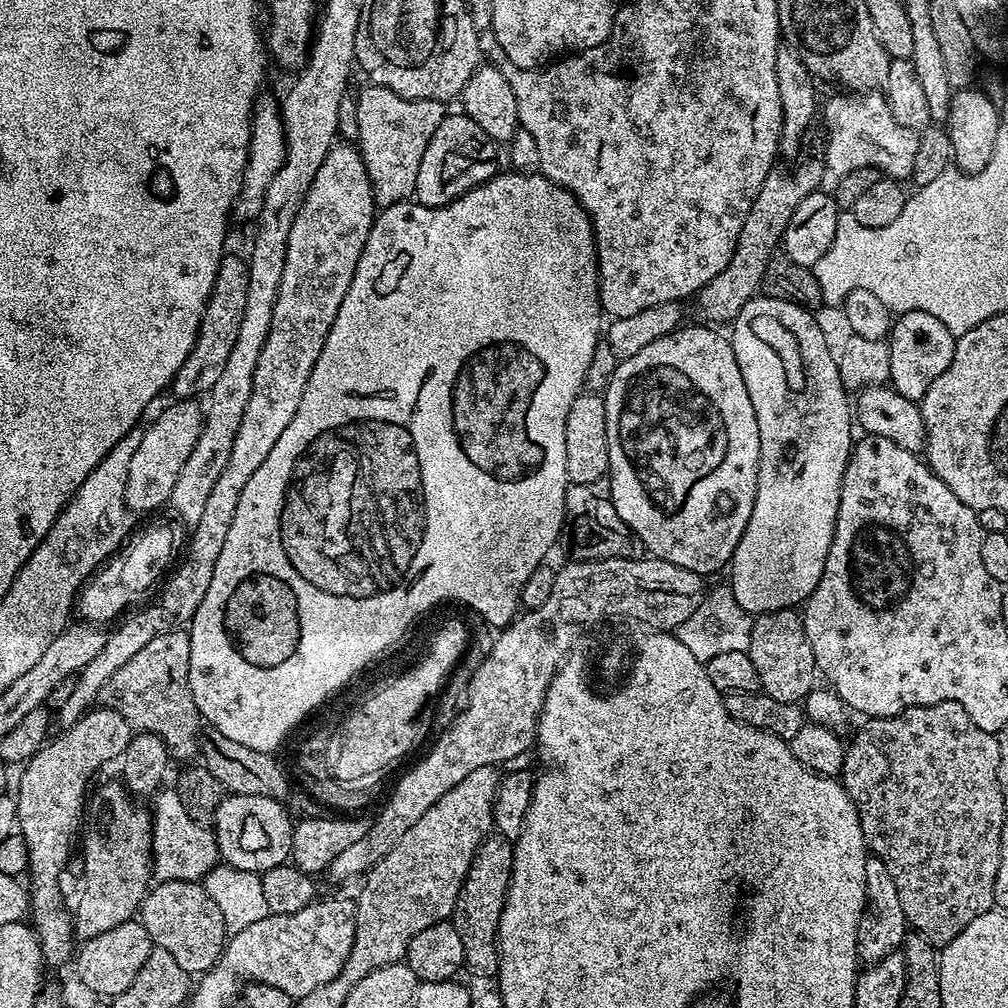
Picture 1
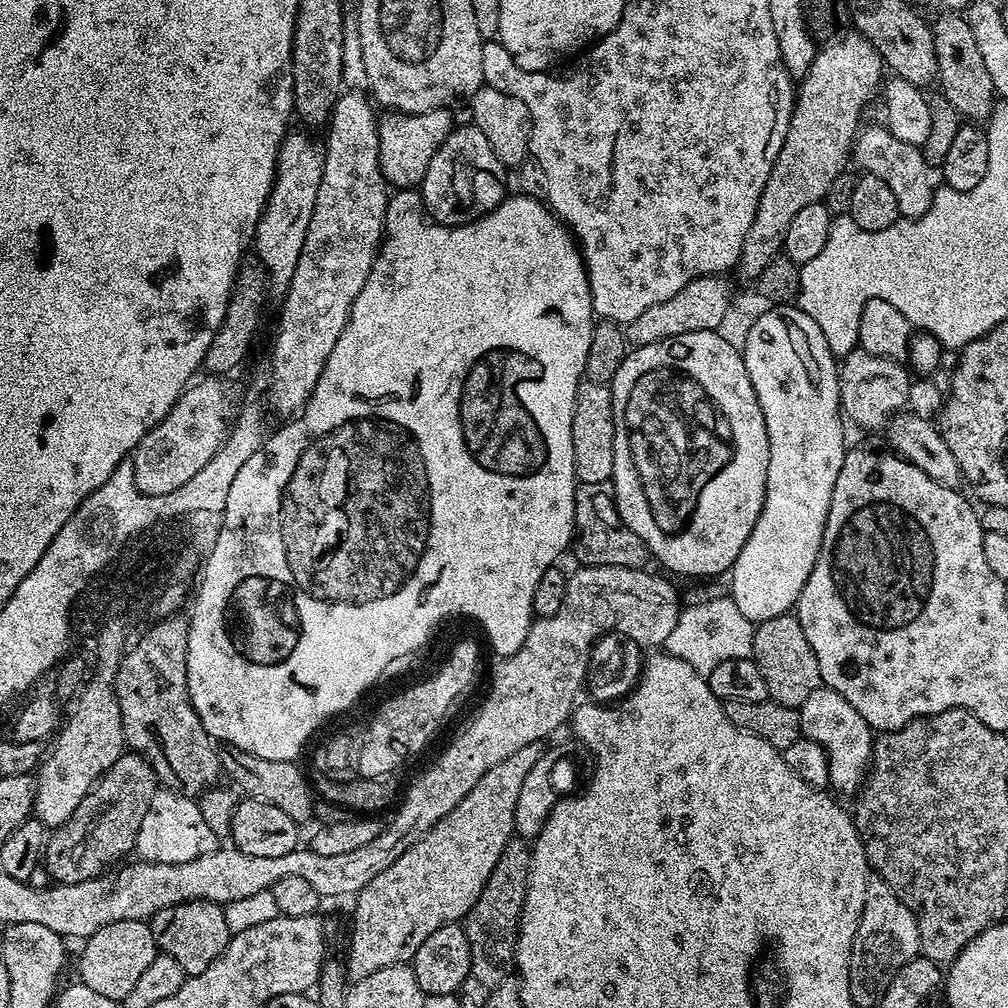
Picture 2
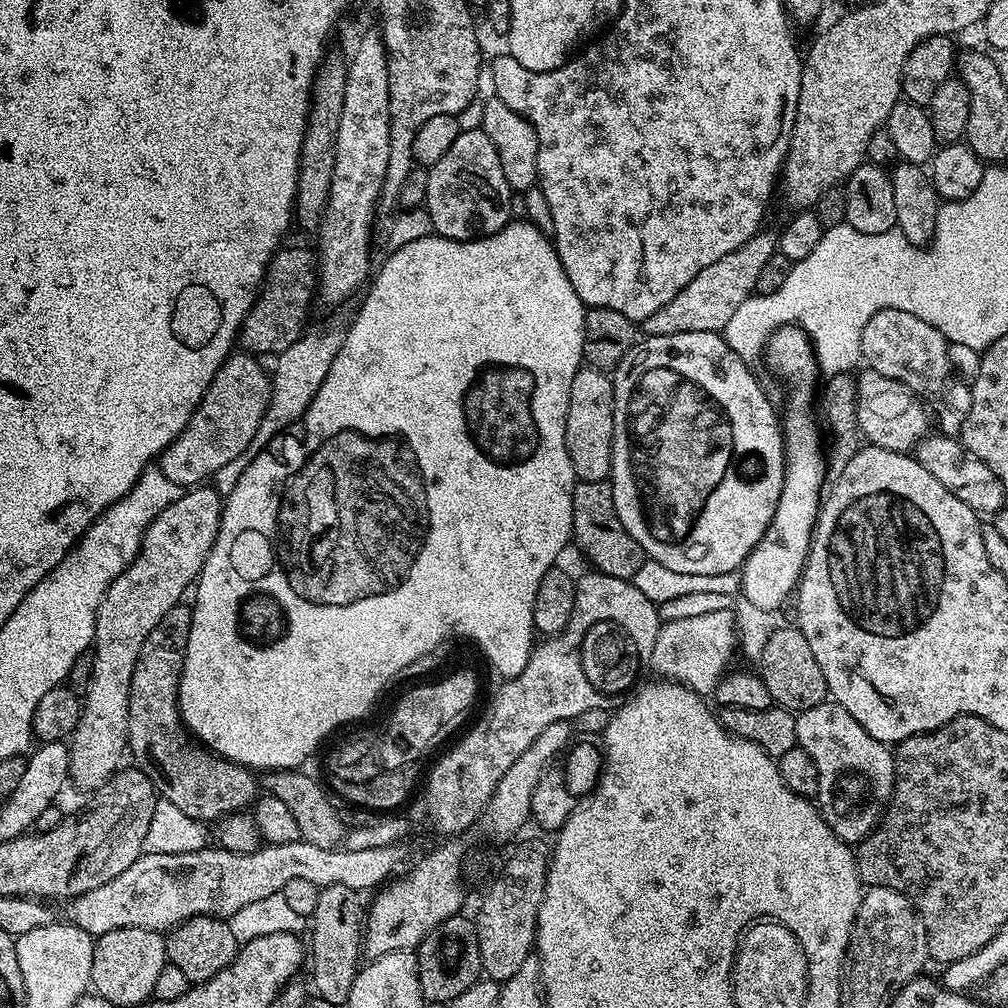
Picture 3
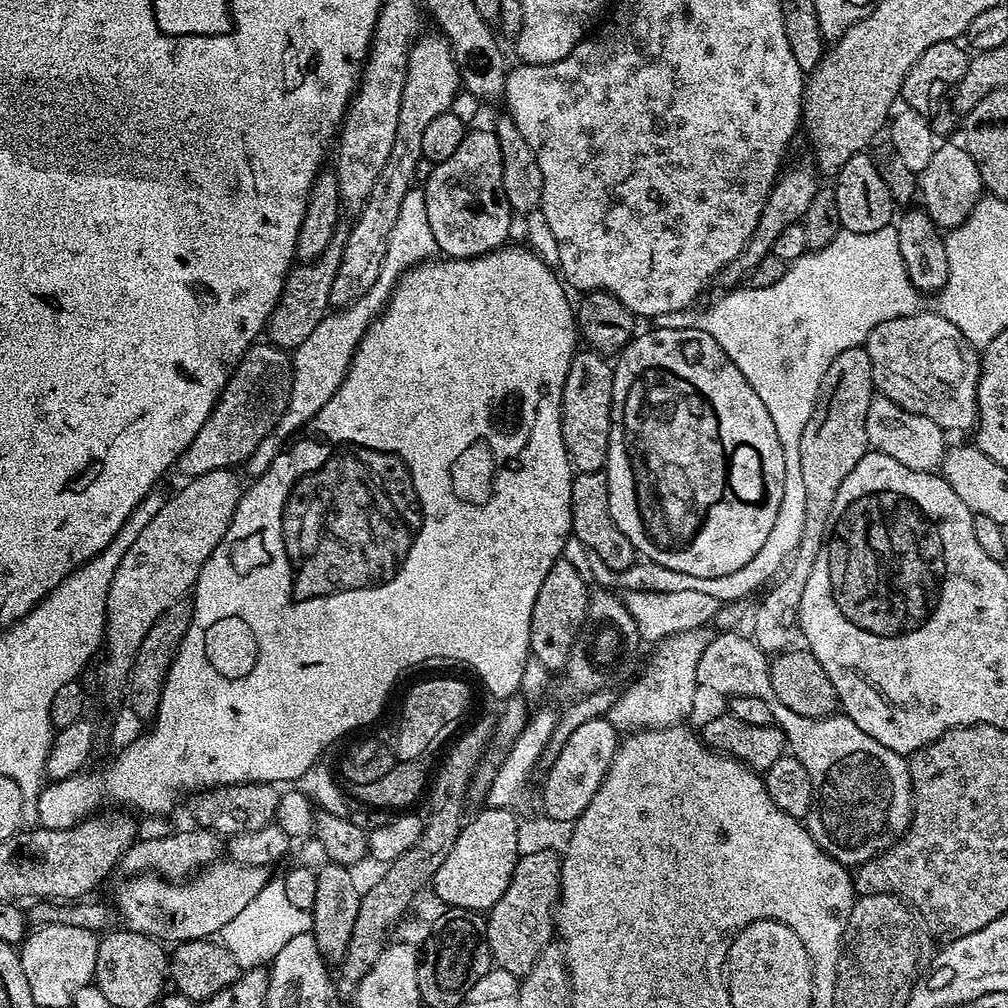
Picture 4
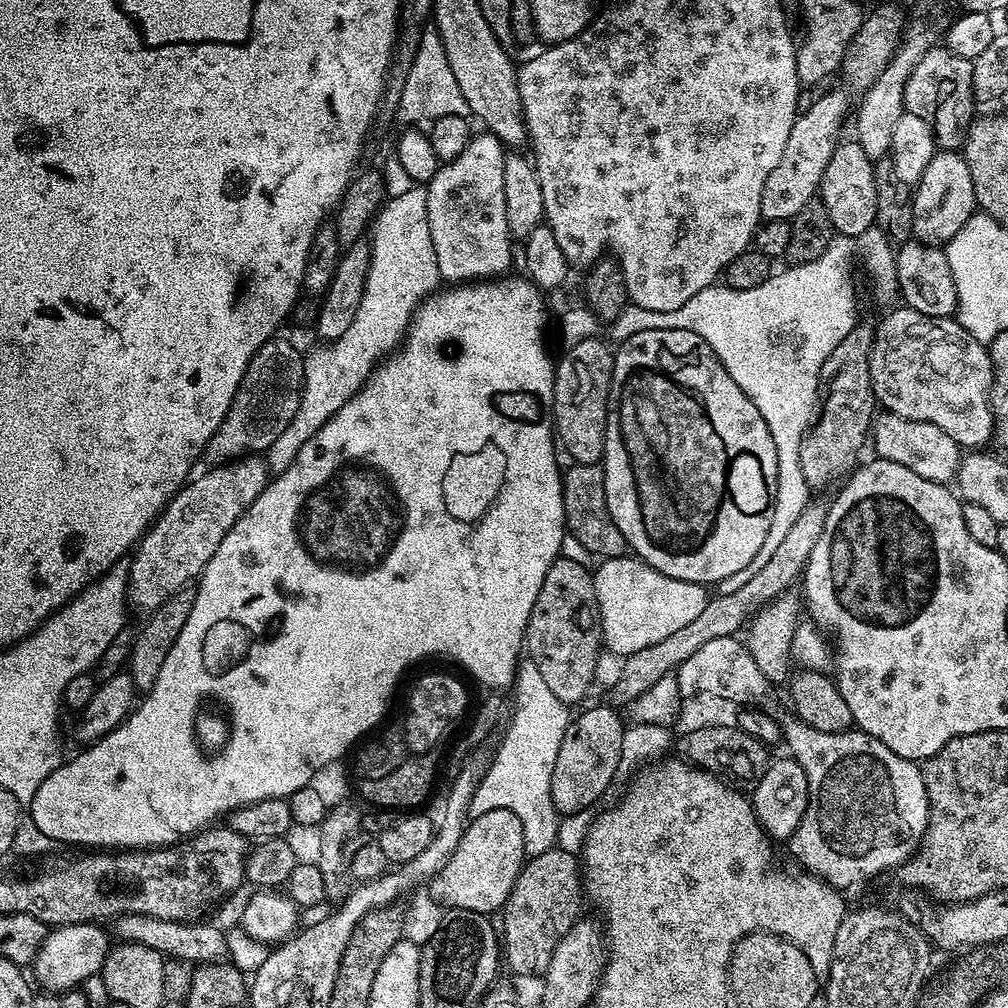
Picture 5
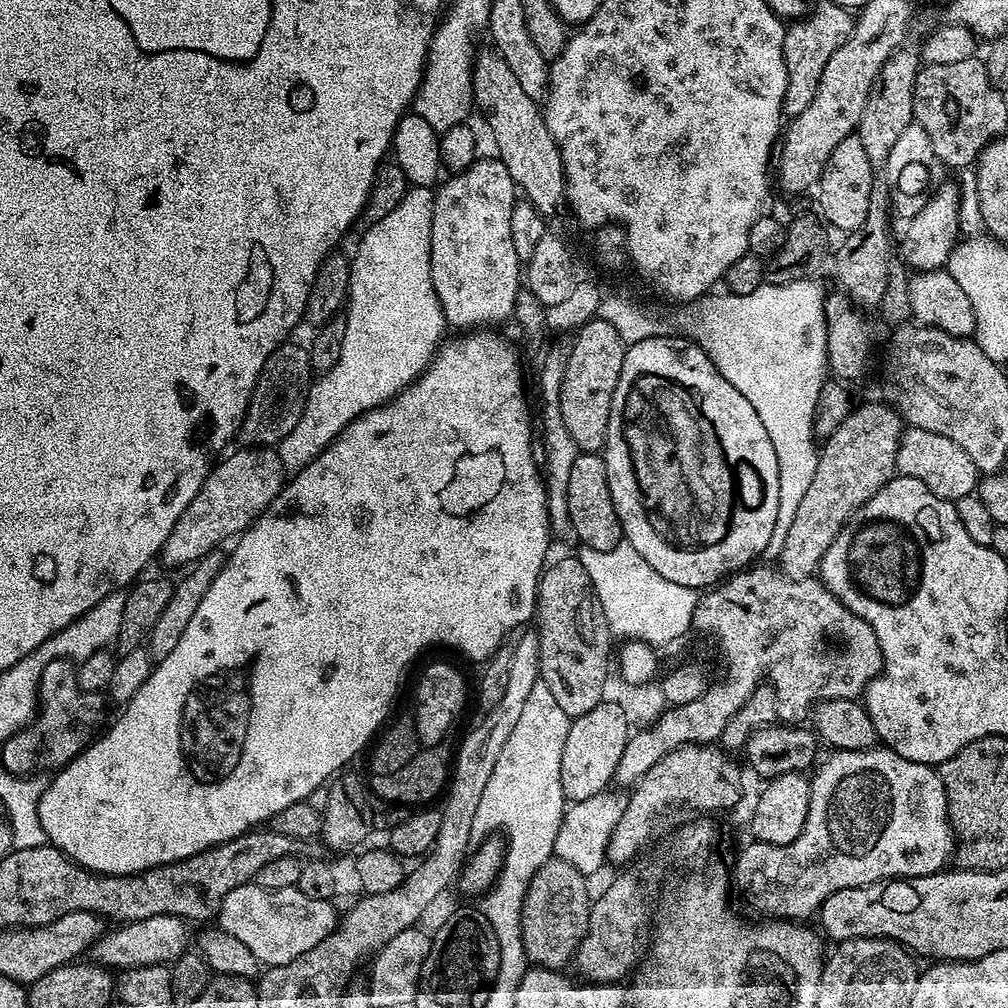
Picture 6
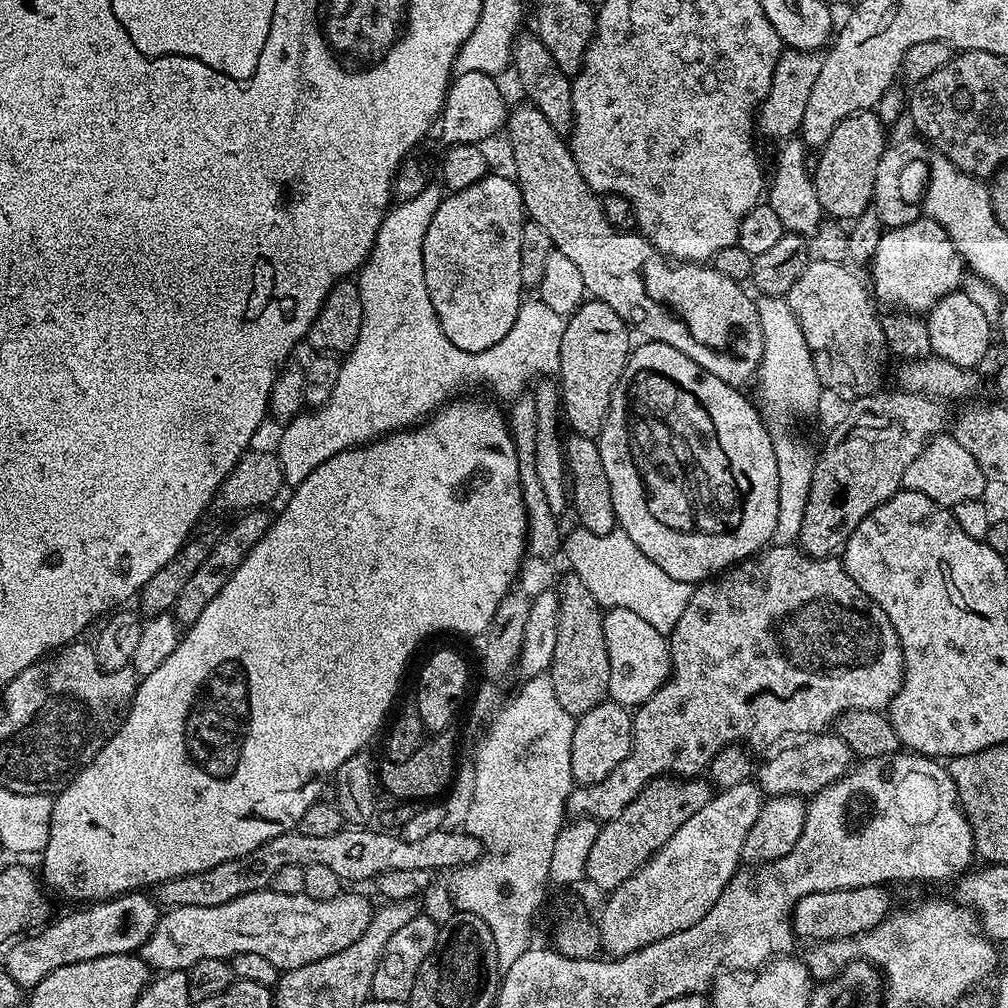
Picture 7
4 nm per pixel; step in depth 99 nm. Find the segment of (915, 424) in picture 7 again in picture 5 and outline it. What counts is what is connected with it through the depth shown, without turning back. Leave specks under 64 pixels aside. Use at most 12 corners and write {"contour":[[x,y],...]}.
{"contour":[[810,502],[778,551],[694,622],[623,657],[611,703],[631,705],[701,646],[736,636],[804,575],[827,507]]}

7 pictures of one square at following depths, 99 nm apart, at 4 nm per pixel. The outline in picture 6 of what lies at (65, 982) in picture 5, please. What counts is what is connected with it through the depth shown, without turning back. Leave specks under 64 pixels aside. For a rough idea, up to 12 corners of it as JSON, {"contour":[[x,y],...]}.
{"contour":[[176,916],[121,923],[90,952],[109,970],[171,965],[189,951]]}

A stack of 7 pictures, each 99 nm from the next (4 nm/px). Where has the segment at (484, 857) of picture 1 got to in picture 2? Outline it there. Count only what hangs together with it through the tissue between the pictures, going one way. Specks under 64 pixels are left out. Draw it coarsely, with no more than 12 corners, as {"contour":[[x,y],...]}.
{"contour":[[508,841],[462,921],[473,981],[514,972],[532,869],[529,841]]}

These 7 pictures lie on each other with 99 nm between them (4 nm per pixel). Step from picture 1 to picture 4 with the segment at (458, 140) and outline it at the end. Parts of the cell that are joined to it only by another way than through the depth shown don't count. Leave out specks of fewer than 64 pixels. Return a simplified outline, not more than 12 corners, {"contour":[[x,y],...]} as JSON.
{"contour":[[495,131],[462,146],[422,189],[437,249],[505,247],[514,213]]}

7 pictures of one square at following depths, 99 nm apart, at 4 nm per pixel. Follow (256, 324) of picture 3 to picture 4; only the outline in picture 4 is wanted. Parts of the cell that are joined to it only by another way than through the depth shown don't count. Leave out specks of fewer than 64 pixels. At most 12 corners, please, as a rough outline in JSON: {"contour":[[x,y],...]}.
{"contour":[[342,245],[288,273],[267,343],[295,350],[330,311]]}

